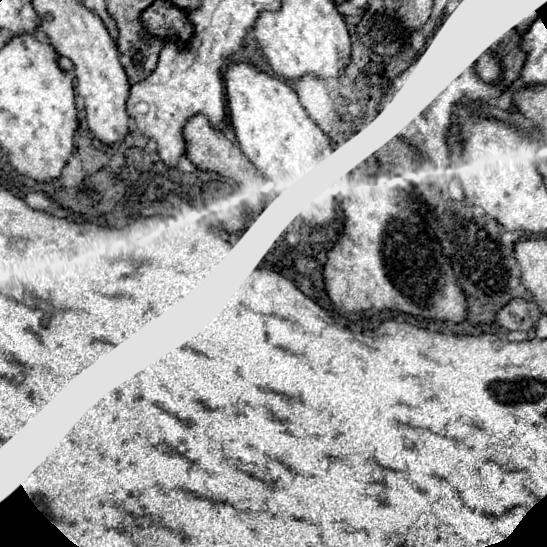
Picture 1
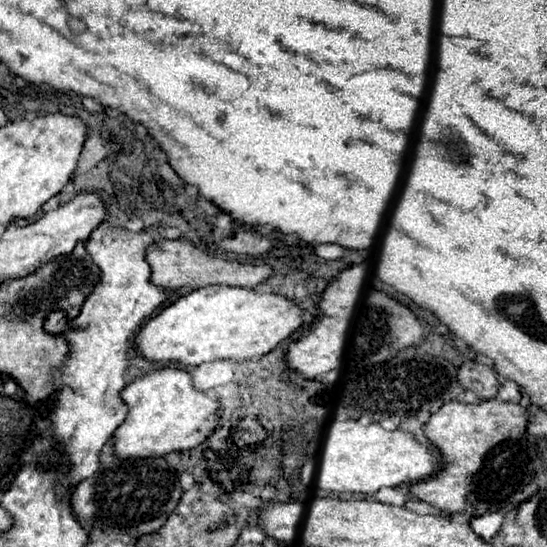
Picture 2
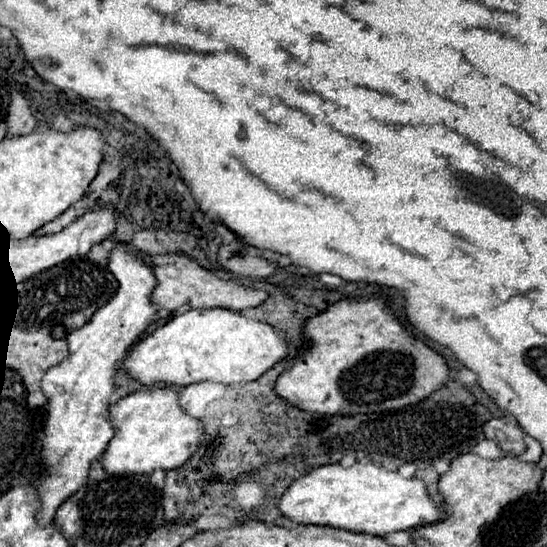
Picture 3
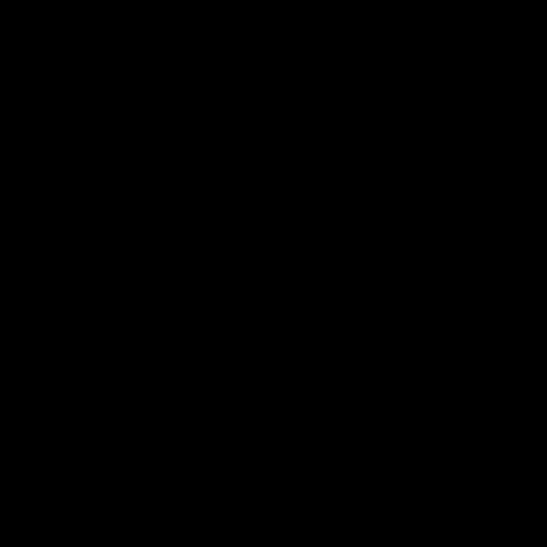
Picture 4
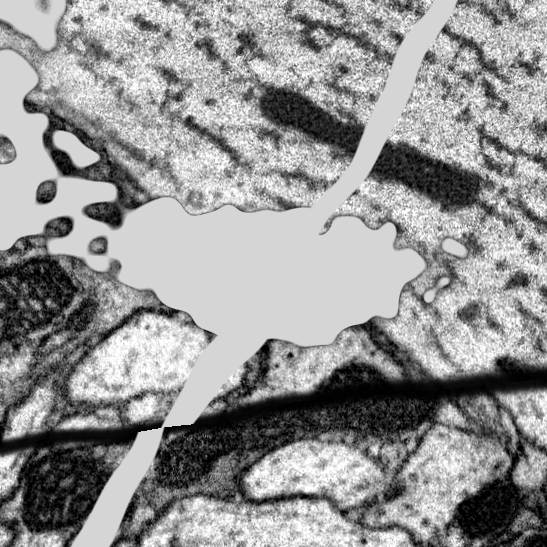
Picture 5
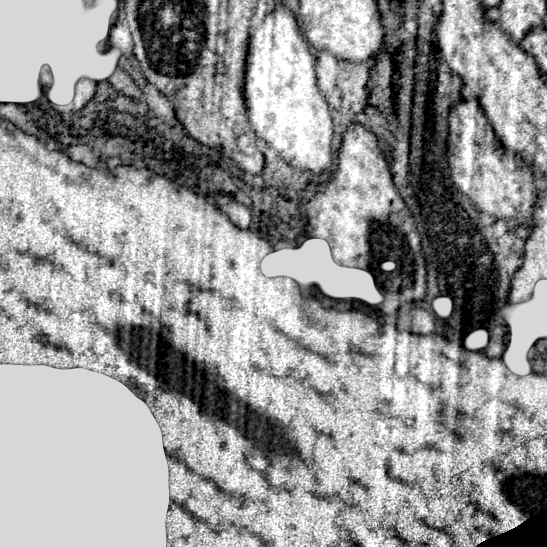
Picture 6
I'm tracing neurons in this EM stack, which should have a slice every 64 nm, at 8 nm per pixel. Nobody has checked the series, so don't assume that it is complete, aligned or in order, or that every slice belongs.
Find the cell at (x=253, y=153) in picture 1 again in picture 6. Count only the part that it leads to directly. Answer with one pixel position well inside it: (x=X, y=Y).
(x=286, y=107)

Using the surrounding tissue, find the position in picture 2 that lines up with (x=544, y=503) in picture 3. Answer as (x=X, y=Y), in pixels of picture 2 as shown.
(x=529, y=448)

